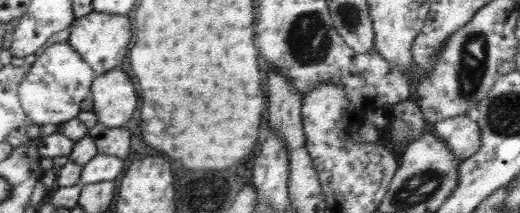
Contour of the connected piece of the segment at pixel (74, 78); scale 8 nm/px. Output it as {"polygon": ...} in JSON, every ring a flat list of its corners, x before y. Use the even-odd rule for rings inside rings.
{"polygon":[[57,42,46,47,42,56,36,57,28,74,19,84,19,102,25,115,36,124,62,124,76,118,81,103,91,93,91,84,96,73,91,66,67,43]]}

